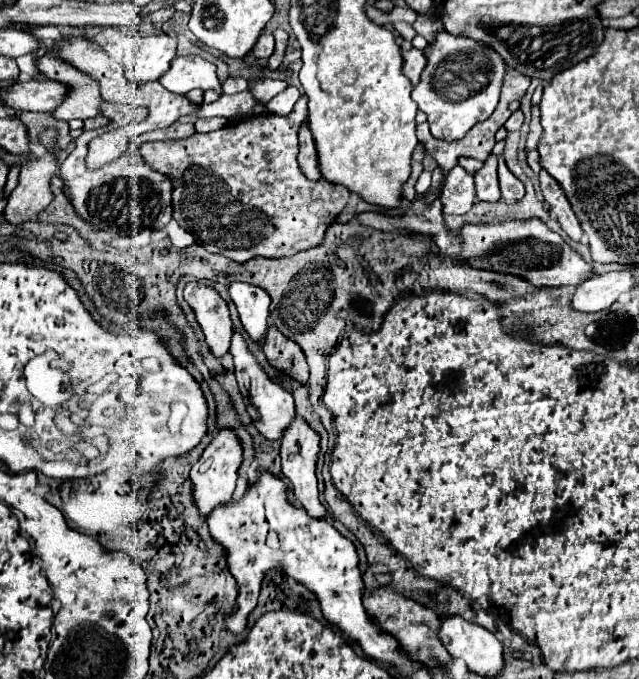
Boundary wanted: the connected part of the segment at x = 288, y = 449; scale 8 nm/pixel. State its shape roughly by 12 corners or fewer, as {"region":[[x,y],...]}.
{"region":[[300,417],[282,437],[282,473],[314,519],[328,513],[318,499],[320,435]]}

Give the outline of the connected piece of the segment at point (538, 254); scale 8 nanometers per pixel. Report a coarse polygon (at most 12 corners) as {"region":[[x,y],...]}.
{"region":[[422,195],[404,217],[358,223],[428,235],[442,257],[534,287],[578,285],[592,267],[540,219],[446,229]]}

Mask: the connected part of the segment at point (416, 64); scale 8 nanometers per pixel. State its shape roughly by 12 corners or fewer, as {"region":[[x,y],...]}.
{"region":[[402,51],[402,73],[418,83],[420,71],[426,65],[424,51]]}

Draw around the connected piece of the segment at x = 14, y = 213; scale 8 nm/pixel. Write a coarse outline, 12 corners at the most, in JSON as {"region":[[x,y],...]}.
{"region":[[42,133],[46,155],[28,161],[10,193],[4,221],[32,221],[50,201],[56,133]]}

